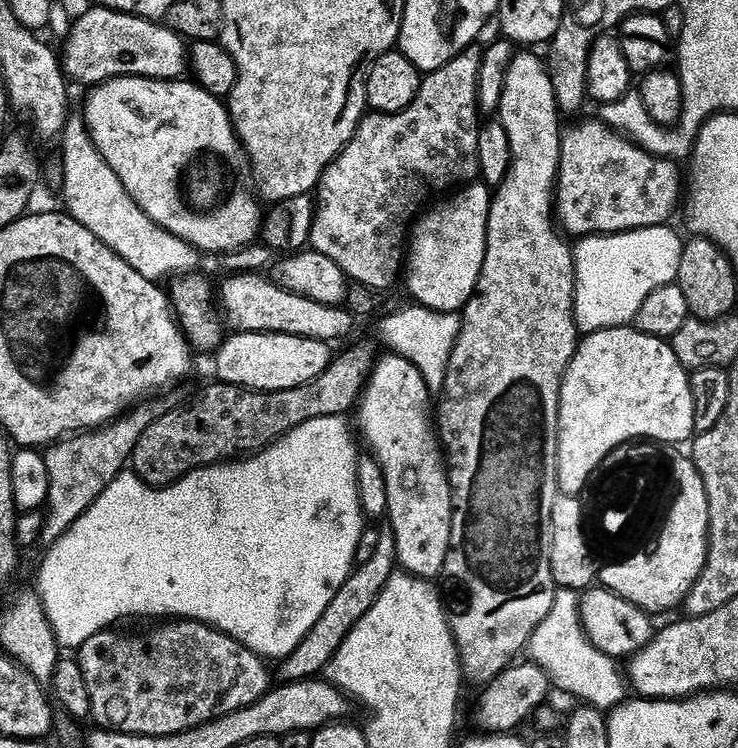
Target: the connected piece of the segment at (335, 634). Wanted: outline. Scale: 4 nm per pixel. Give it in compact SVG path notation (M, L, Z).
M386 528L381 531L380 543L370 562L361 564L355 569L352 576L340 587L338 594L332 599L331 605L323 612L322 618L312 627L307 638L281 663L282 680L285 683L299 683L301 680L313 679L327 668L329 661L340 649L350 629L372 608L397 566L396 539L392 530Z

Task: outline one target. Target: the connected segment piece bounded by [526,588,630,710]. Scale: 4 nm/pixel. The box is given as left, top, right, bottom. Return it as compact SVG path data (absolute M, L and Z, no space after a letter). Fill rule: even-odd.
M568 588L557 591L550 614L546 614L538 630L534 630L526 652L532 655L529 656L531 663L537 664L555 687L557 684L562 691L577 696L585 705L611 710L625 703L630 688L622 668L616 665L619 663L598 650L598 646L594 646L588 637L583 618L580 617L580 597L581 593L571 592Z

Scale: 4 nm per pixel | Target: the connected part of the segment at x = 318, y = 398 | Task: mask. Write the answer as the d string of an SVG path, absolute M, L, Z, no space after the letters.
M356 344L349 352L344 352L333 359L332 364L311 384L303 384L290 390L281 392L253 392L247 388L236 388L232 384L215 382L204 393L200 400L192 404L192 408L180 408L177 412L168 412L151 421L148 429L140 436L136 449L132 452L130 461L135 475L139 476L145 484L153 488L167 488L176 483L189 472L209 464L218 464L235 457L237 454L252 454L257 450L277 441L285 432L292 432L298 426L310 422L314 418L327 416L344 416L348 411L359 405L360 397L371 377L373 368L378 363L378 356L372 353L368 344Z

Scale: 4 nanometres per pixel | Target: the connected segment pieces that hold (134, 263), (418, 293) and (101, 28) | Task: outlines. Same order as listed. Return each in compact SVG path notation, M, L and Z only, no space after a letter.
M76 110L69 115L60 143L62 143L63 152L62 194L66 204L65 211L67 215L72 216L80 225L90 230L105 246L119 254L132 269L136 270L138 274L141 274L147 280L162 282L166 277L166 279L169 279L176 275L184 276L195 273L199 269L197 267L200 264L200 260L202 260L202 254L185 242L185 240L178 239L177 236L170 234L164 227L158 226L133 202L132 196L122 186L117 172L113 170L113 167L106 162L101 152L98 151L81 111Z
M473 182L461 187L449 204L437 203L417 219L406 248L406 280L408 276L408 292L421 309L459 313L476 293L488 245L488 212L492 208L492 197L487 184Z
M89 8L77 23L73 23L65 41L66 48L62 50L62 67L71 81L92 88L122 76L174 80L187 73L190 66L187 43L167 25L109 8Z

